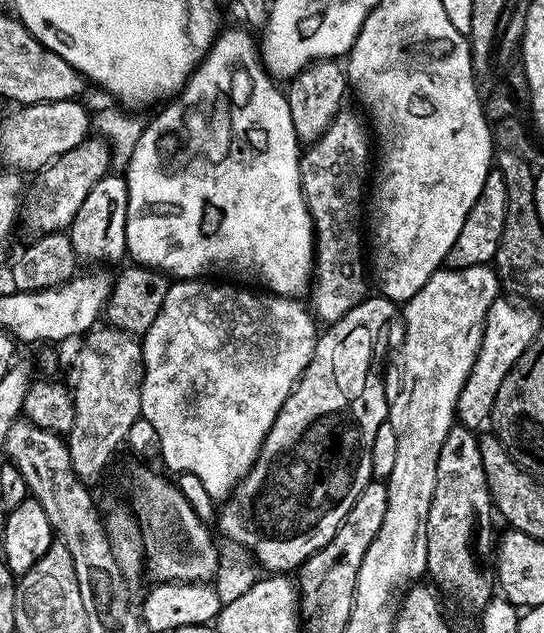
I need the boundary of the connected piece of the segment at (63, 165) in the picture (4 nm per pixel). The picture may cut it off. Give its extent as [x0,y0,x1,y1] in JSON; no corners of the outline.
[22,136,112,235]

